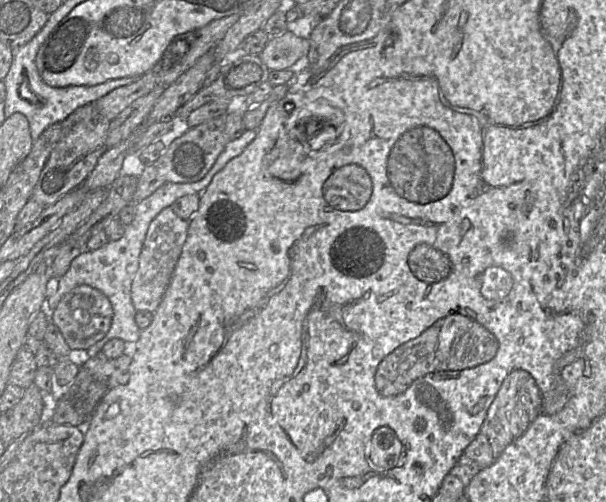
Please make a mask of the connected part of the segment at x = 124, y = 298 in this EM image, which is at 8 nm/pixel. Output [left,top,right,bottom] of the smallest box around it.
[45,130,257,358]

